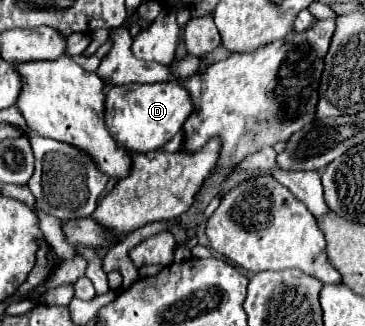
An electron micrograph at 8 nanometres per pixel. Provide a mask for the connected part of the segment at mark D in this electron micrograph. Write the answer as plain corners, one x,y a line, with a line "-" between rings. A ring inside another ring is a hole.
175,80
141,84
139,100
133,94
133,86
127,88
111,88
105,98
105,120
107,128
129,152
149,152
165,146
185,124
185,120
193,112
193,100
187,88

